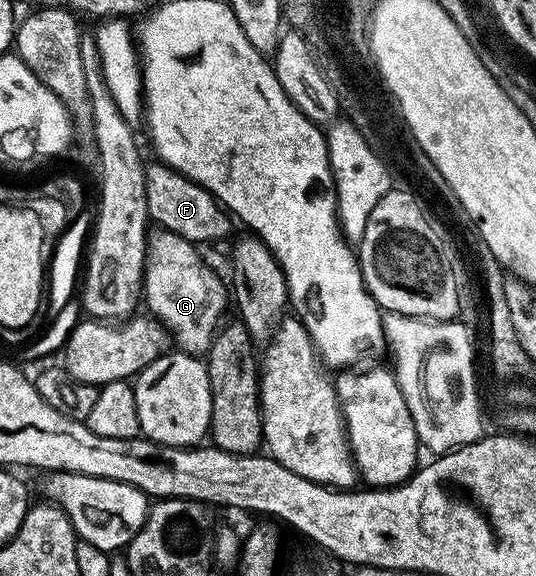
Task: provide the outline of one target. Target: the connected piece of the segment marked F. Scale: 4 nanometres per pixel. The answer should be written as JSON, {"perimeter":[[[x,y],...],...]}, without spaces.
{"perimeter":[[[152,161],[144,168],[144,192],[149,220],[157,228],[177,234],[186,241],[202,245],[216,243],[232,231],[234,219],[211,193],[165,163]]]}

